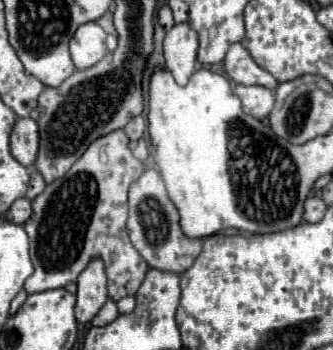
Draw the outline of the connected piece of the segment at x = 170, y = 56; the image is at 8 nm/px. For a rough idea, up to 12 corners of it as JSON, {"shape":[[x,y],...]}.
{"shape":[[178,23],[163,41],[165,68],[177,84],[195,72],[198,35]]}

